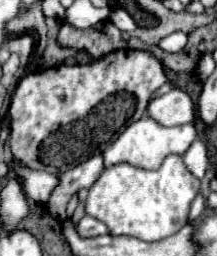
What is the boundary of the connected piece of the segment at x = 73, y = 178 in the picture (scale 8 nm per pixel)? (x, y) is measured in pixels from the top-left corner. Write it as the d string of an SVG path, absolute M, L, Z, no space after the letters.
M93 156L87 162L59 174L59 184L53 188L49 200L47 200L47 210L53 218L57 220L65 220L65 208L67 202L73 198L73 194L77 194L81 188L89 188L97 176L103 170L103 158L101 156Z

